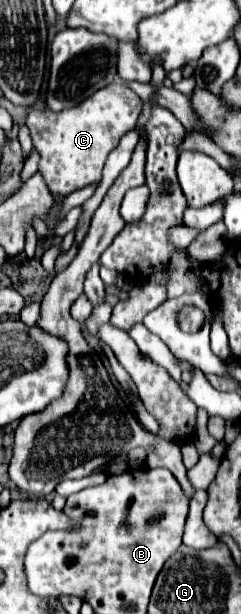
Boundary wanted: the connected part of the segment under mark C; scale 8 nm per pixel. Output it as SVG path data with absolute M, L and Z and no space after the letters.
M111 83L95 91L81 105L63 109L61 113L33 107L25 119L25 125L31 129L33 145L41 155L39 171L51 193L65 197L91 183L99 183L107 155L117 147L119 139L135 127L141 107L143 101L139 101L137 93L123 83Z

